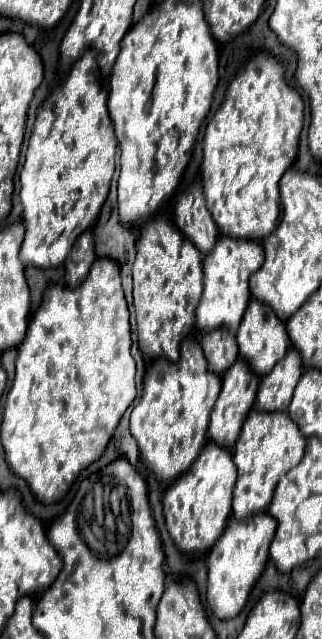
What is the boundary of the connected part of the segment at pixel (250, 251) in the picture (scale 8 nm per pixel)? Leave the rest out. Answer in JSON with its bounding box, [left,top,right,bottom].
[197,235,263,333]

